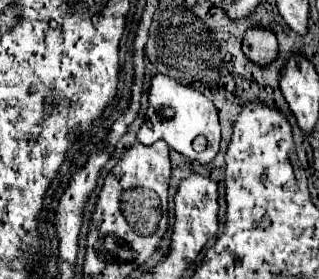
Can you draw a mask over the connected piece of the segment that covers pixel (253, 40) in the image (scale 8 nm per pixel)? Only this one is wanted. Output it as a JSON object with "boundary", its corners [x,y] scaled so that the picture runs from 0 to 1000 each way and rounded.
{"boundary":[[[821,97],[796,104],[796,111],[771,111],[759,183],[790,226],[834,240],[853,219],[865,219],[865,204],[871,204],[865,125],[846,104],[821,104]]]}

